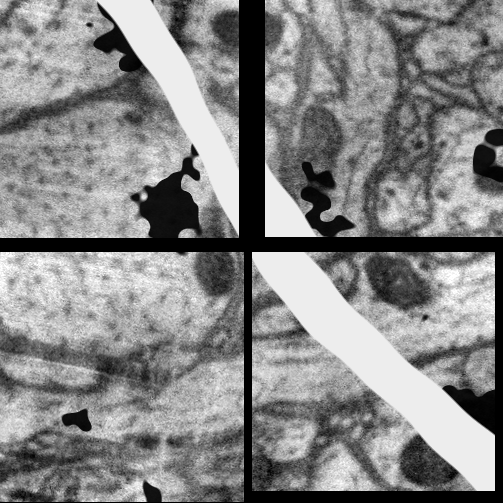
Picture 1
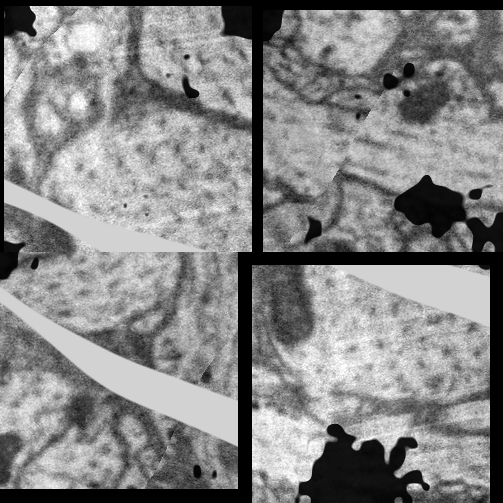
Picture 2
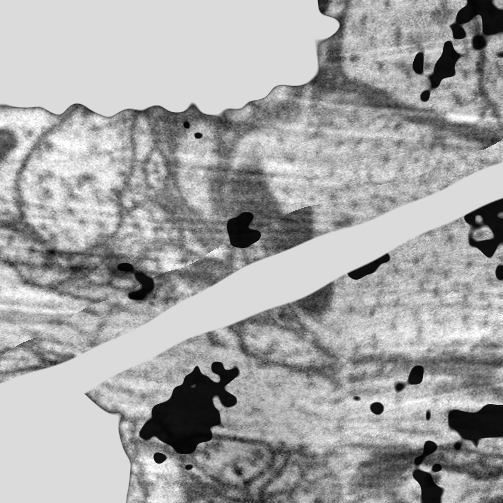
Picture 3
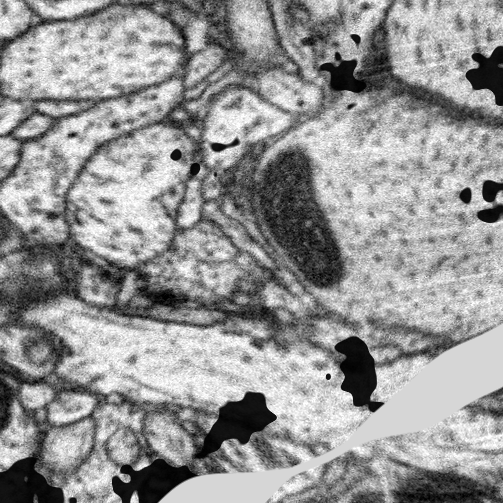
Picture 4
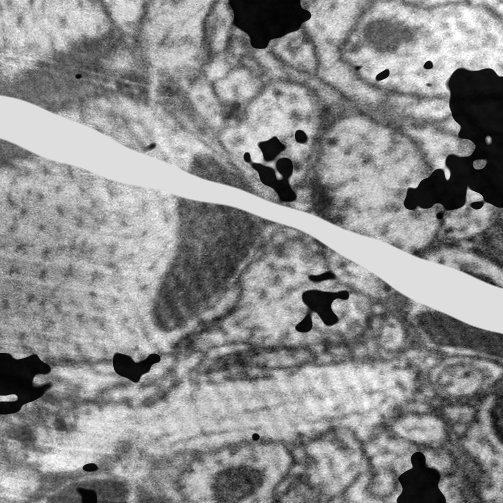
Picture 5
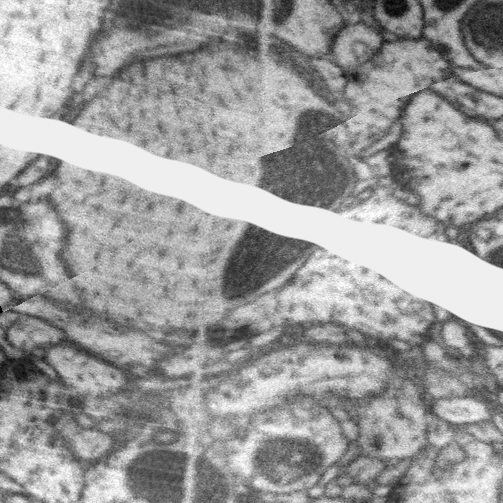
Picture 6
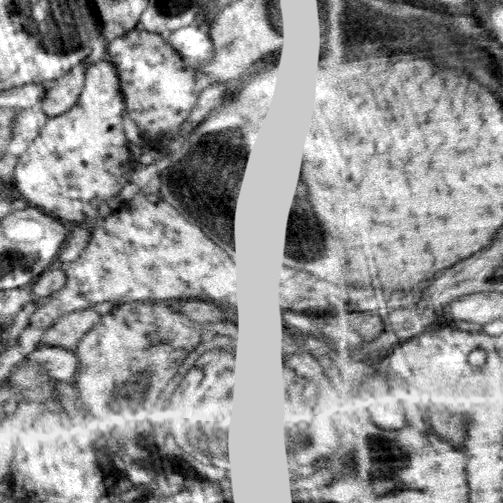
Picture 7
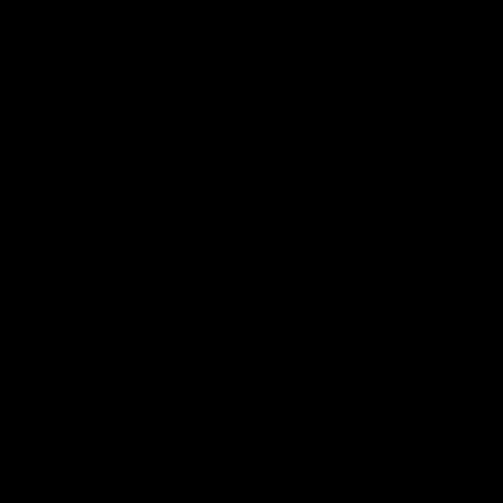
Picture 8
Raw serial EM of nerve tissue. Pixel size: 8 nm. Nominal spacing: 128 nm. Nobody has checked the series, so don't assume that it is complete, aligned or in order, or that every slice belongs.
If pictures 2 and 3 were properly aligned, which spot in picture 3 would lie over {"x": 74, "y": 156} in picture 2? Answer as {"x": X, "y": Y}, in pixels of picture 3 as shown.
{"x": 276, "y": 156}

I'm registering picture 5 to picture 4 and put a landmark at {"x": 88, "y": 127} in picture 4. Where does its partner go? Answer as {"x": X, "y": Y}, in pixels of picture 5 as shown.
{"x": 420, "y": 127}

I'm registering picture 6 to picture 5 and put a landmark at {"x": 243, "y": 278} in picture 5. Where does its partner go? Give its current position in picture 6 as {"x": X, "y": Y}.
{"x": 314, "y": 257}

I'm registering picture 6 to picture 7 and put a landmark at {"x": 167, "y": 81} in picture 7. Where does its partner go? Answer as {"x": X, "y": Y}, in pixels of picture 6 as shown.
{"x": 390, "y": 75}

